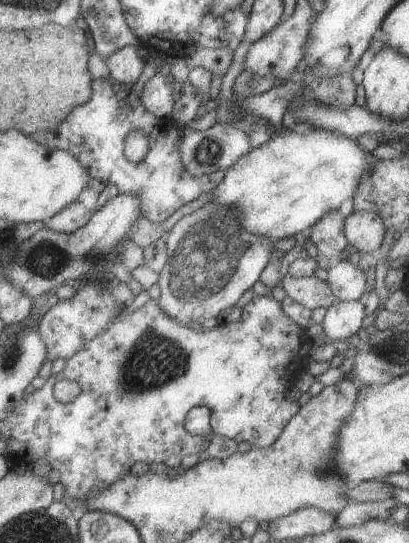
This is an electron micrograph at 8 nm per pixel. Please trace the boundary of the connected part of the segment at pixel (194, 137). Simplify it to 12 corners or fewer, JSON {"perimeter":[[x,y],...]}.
{"perimeter":[[218,122],[184,127],[186,170],[234,168],[255,148],[247,130]]}

